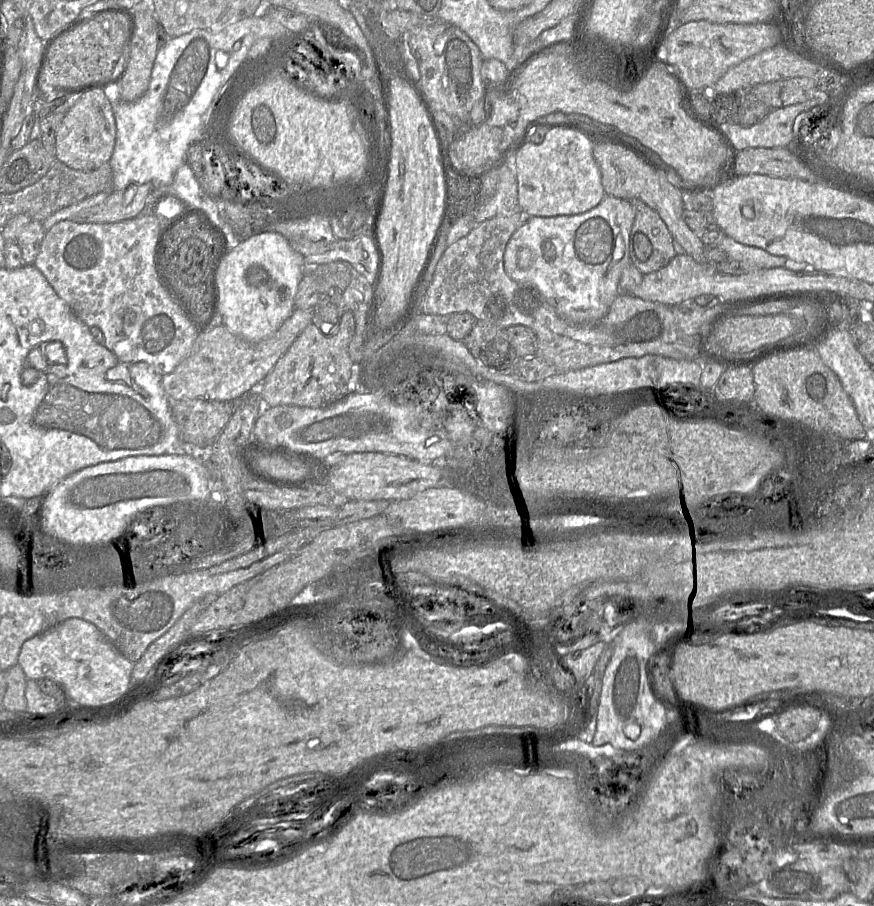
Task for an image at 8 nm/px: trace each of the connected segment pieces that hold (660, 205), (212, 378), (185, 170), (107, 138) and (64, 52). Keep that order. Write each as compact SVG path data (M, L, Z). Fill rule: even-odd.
M594 140L593 157L599 167L606 196L624 200L642 200L659 214L674 240L680 244L687 255L690 255L698 263L707 263L705 260L705 244L688 227L683 218L685 210L683 193L669 182L663 173L645 164L632 151L612 143Z
M295 308L289 318L269 337L258 342L248 342L233 334L223 324L215 327L200 326L200 333L190 352L169 374L163 375L161 381L165 392L172 400L204 399L211 401L238 401L250 394L252 388L262 383L277 361L286 353L292 343L306 326L312 323L313 310Z
M188 163L176 171L170 185L155 188L138 217L154 214L156 204L166 197L175 197L185 205L183 209L196 208L204 211L217 226L228 224L220 214L218 203L204 190Z
M95 88L79 95L76 103L66 112L56 132L55 156L75 170L96 170L108 164L116 140L116 125L112 103L103 89Z
M103 11L83 24L71 26L48 42L37 77L40 93L56 95L62 89L74 90L120 79L128 62L134 21L130 15Z

